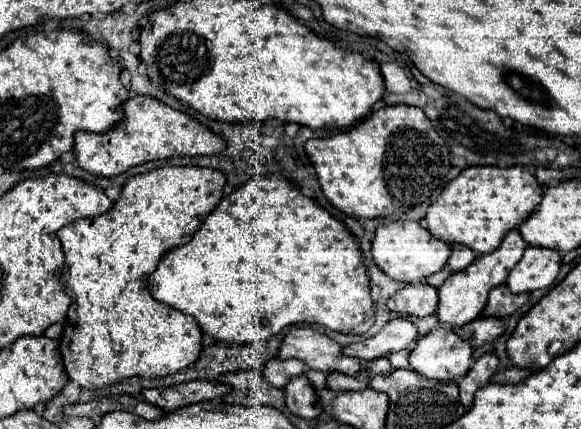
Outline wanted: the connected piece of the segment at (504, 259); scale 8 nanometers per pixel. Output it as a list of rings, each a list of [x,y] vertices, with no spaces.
[[[512,229],[502,245],[492,251],[492,253],[486,253],[486,255],[478,255],[476,261],[472,265],[468,265],[468,269],[460,271],[460,273],[454,273],[450,275],[438,289],[438,309],[436,309],[436,317],[442,321],[442,323],[450,323],[454,327],[462,327],[474,319],[480,317],[486,301],[488,301],[488,293],[492,287],[504,283],[508,279],[508,273],[512,271],[512,267],[520,261],[524,249],[528,247],[528,243],[522,239],[520,231],[518,229]]]

